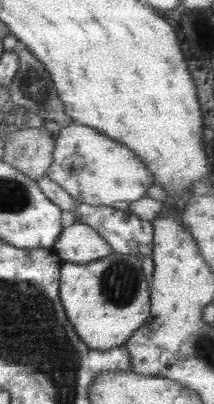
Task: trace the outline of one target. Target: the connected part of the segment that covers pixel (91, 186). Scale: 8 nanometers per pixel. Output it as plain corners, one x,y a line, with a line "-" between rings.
74,123
62,128
55,141
54,162
47,176
65,188
78,202
92,206
112,206
114,202
136,202
149,196
150,187
156,184
156,178
152,170
148,170
148,164
131,147
124,146
123,143
96,128

